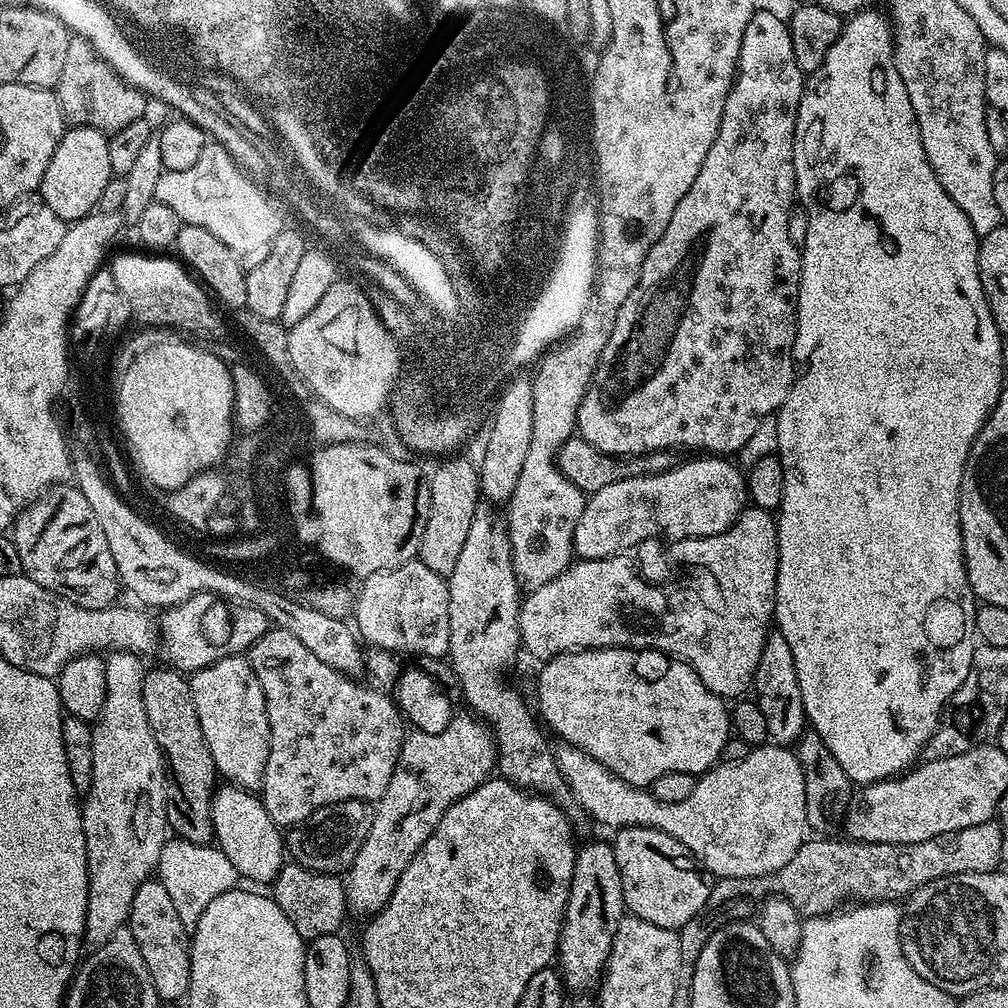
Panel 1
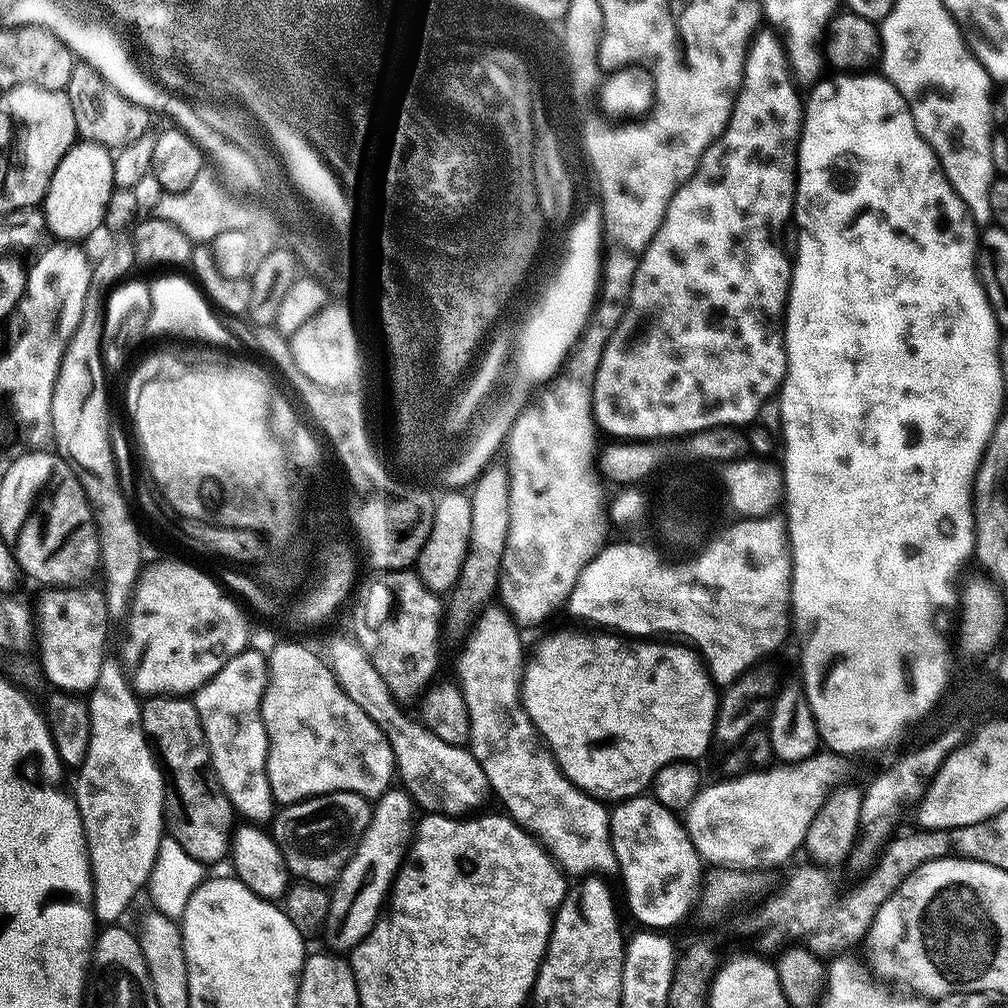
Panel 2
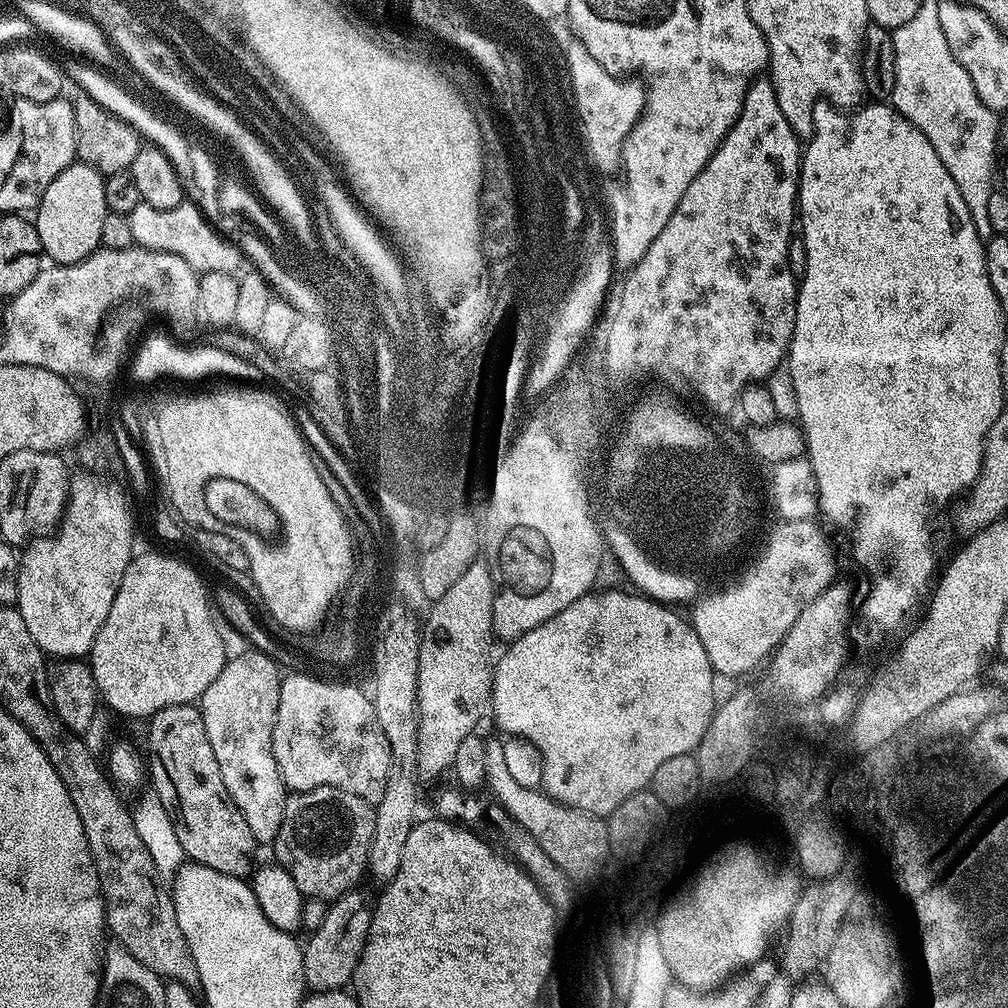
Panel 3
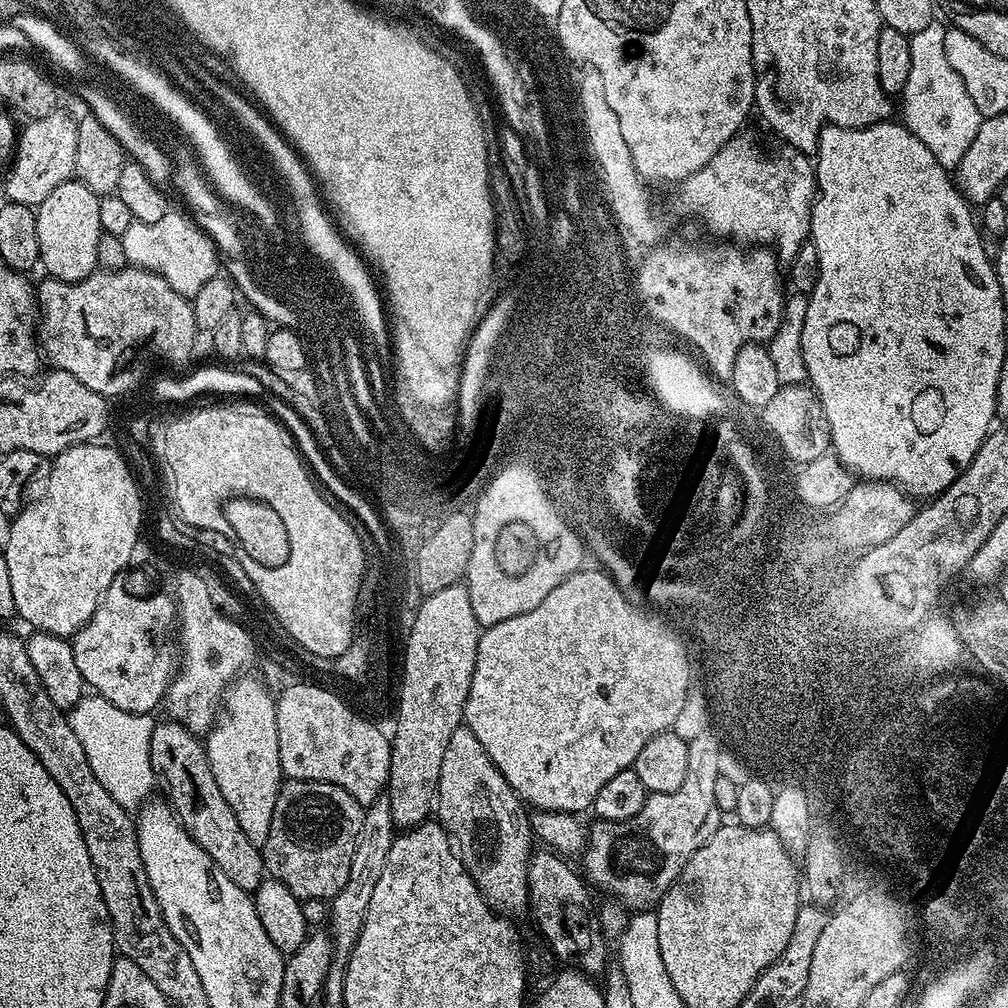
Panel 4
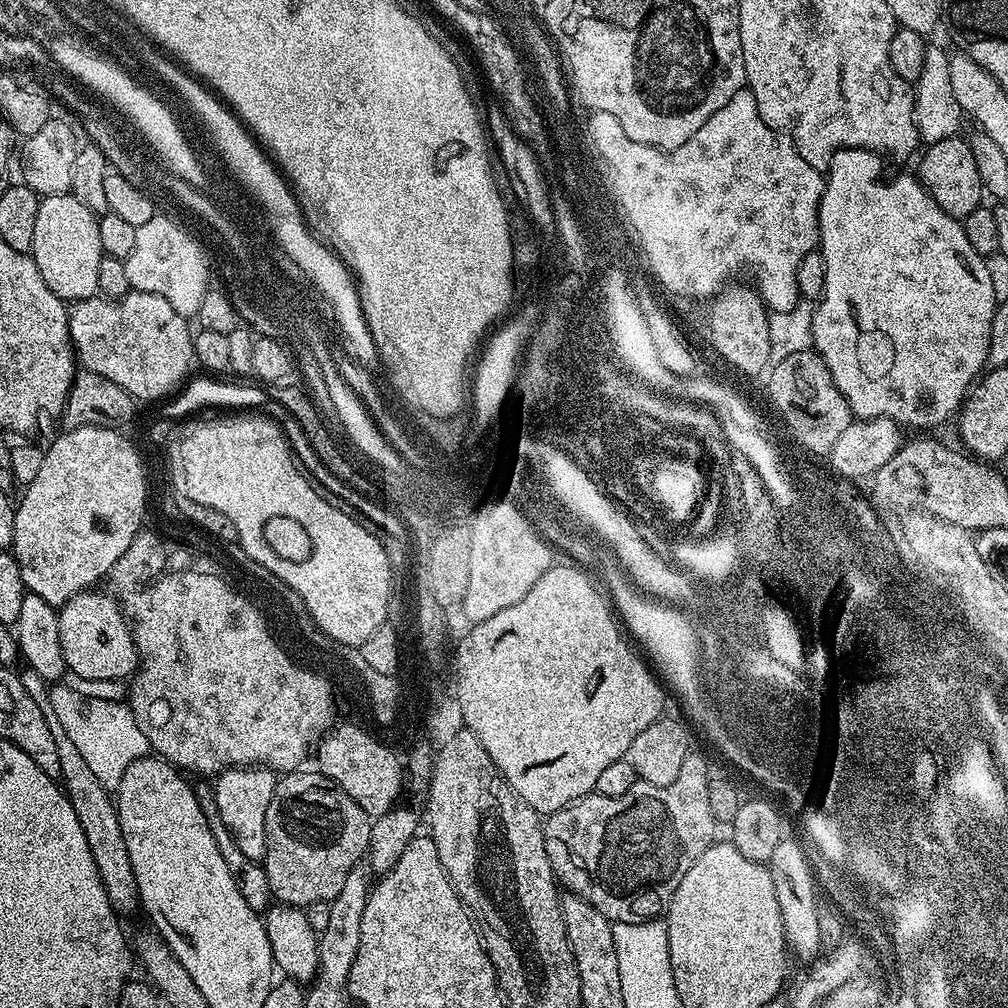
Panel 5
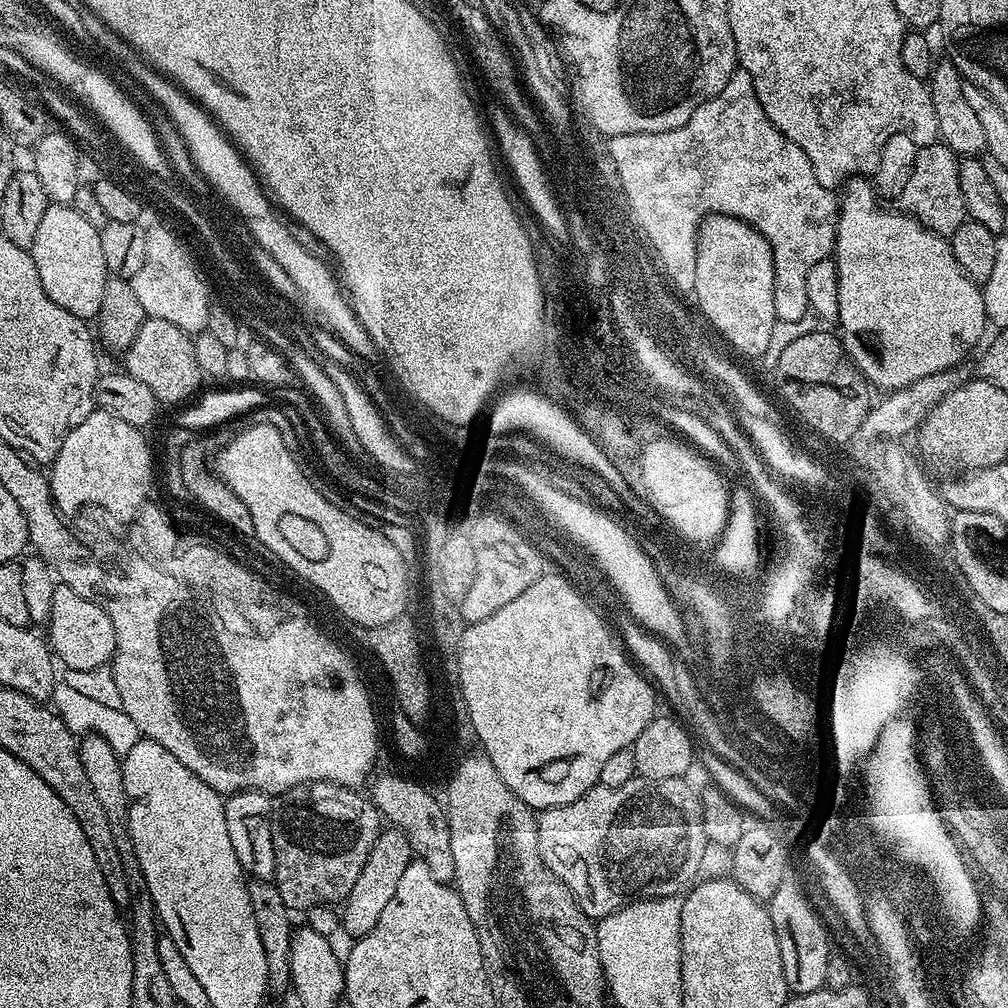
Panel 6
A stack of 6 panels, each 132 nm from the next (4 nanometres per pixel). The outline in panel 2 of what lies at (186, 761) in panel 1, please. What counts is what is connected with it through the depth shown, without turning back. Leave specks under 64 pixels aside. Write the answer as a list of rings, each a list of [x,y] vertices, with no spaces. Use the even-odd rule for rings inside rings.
[[[149,696],[141,703],[140,717],[144,732],[166,769],[171,787],[172,784],[176,787],[176,796],[184,811],[167,813],[166,828],[171,839],[176,840],[178,846],[190,854],[190,858],[205,866],[211,866],[223,856],[225,859],[229,855],[234,835],[234,809],[227,794],[216,783],[210,767],[206,734],[200,724],[195,703],[184,696]]]

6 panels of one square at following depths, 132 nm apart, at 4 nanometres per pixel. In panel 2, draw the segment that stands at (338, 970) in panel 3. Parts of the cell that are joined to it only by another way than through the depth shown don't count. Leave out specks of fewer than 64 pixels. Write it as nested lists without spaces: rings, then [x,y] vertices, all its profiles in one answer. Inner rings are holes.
[[[396,786],[389,787],[372,804],[370,822],[330,892],[328,917],[322,929],[322,937],[333,953],[351,953],[380,919],[390,896],[392,882],[405,859],[406,847],[414,834],[412,808],[414,809],[412,797]]]

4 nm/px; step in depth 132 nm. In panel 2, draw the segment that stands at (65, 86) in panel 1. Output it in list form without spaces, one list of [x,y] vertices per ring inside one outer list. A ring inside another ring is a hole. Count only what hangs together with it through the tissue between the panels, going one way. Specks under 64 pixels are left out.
[[[73,63],[72,77],[66,91],[70,98],[70,107],[74,109],[76,135],[81,141],[109,150],[119,150],[130,142],[149,135],[148,110],[122,98],[89,64]]]

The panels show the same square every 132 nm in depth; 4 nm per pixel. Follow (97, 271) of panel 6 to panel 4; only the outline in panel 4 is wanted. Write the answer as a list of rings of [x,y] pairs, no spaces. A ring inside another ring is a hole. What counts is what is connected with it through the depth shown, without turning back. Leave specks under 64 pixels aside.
[[[81,180],[62,182],[35,209],[38,226],[38,250],[40,264],[53,280],[79,282],[97,271],[98,240],[101,234],[98,222],[100,197],[95,196]]]

